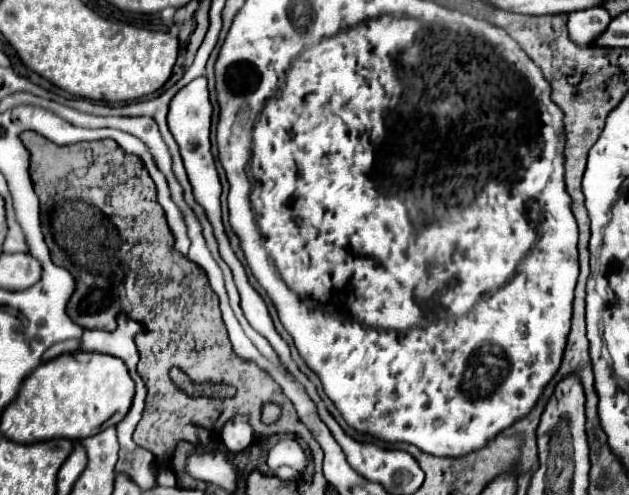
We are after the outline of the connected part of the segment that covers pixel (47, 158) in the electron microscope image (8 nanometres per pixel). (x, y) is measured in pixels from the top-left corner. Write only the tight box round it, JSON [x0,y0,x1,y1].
[20,131,298,465]

